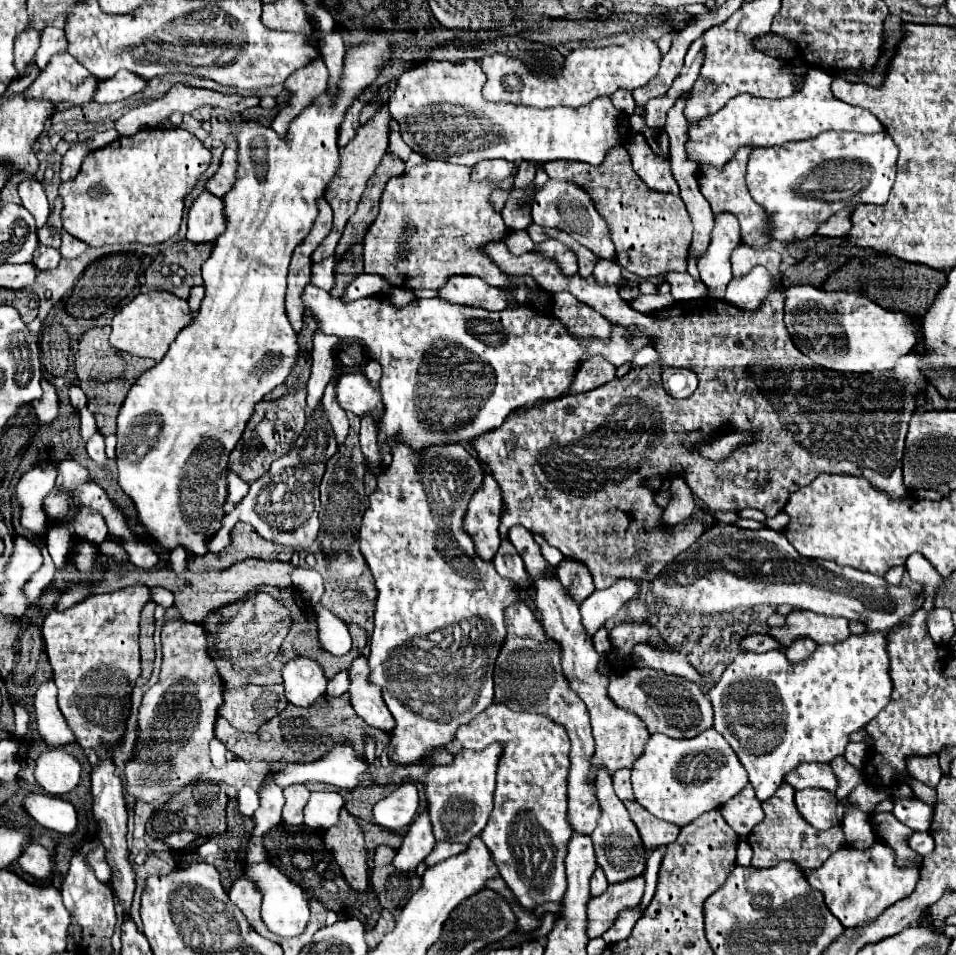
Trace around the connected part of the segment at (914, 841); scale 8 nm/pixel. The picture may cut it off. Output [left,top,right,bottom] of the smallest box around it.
[909,833,935,857]

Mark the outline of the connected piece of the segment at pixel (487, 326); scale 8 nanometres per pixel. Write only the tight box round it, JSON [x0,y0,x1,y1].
[301,285,649,467]

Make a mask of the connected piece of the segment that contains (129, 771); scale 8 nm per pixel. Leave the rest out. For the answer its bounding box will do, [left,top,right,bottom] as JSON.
[125,619,223,803]

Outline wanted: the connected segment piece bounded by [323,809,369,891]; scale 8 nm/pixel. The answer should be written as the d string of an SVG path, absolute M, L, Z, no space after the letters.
M341 809L337 825L323 833L323 843L331 849L335 863L339 865L343 877L357 891L367 889L367 861L365 861L365 841L363 831L355 817Z

